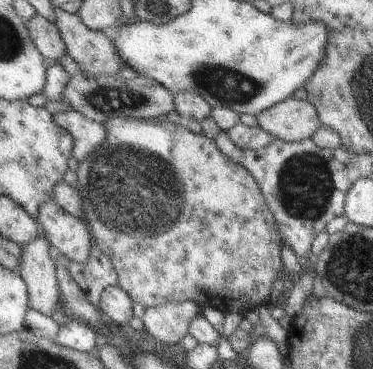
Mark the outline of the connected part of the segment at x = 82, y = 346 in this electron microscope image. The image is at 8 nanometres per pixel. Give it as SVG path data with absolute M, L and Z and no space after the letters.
M69 319L59 326L56 341L61 347L68 347L81 353L93 352L97 333L89 329L81 319Z

